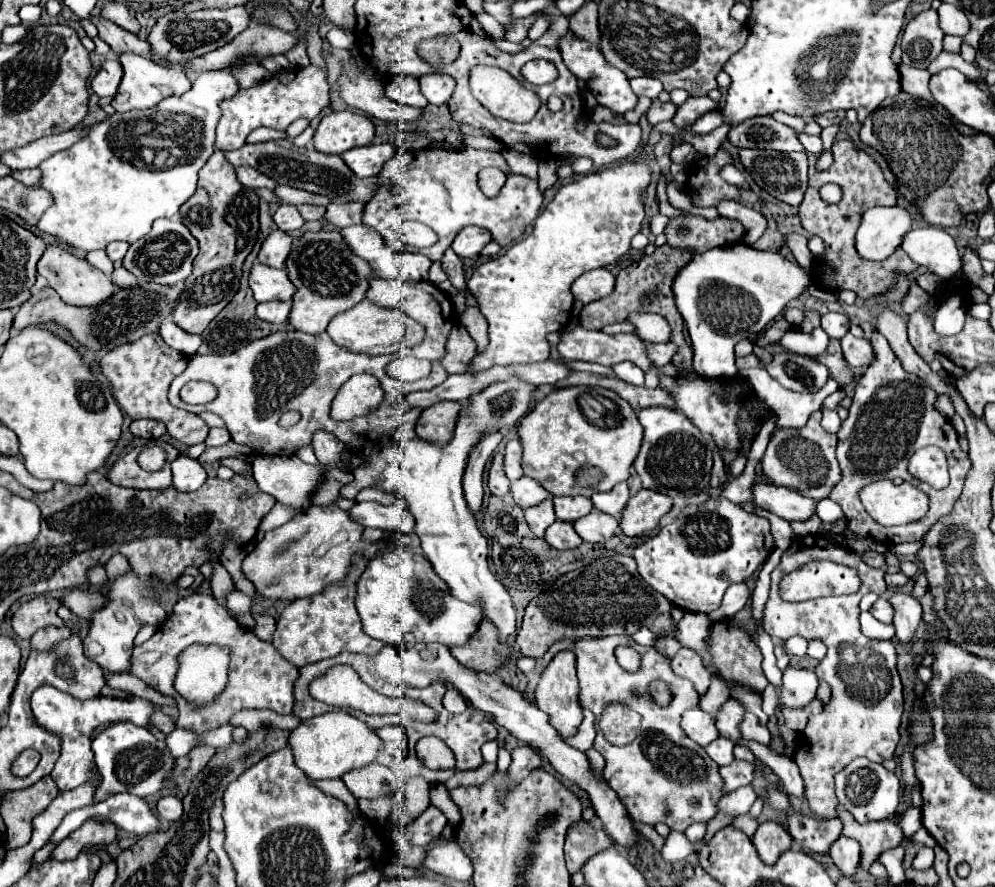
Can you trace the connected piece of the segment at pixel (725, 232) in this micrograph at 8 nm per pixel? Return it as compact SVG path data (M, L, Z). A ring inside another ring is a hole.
M680 215L672 217L664 229L666 243L670 247L688 251L692 255L704 253L714 247L730 247L736 243L744 241L744 225L736 219L728 217L718 217L718 219L704 219L704 217L694 217L694 215ZM678 227L688 227L690 233L686 237L678 235Z

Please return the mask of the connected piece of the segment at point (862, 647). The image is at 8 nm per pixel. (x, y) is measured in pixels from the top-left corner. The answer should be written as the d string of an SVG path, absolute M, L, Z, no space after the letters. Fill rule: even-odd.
M822 535L796 537L792 541L790 549L782 555L780 565L772 571L770 599L768 599L766 609L764 609L764 629L766 629L766 633L770 635L774 644L779 641L785 642L792 636L800 635L804 639L822 639L824 645L828 647L828 655L824 657L822 663L818 663L816 675L818 675L818 679L822 677L830 685L832 695L830 695L830 701L826 703L824 711L818 713L818 715L812 715L808 719L806 729L798 735L796 753L794 753L794 761L796 761L796 765L800 769L800 775L804 779L804 799L810 805L810 809L822 819L838 817L838 811L836 811L838 799L834 795L834 775L842 767L846 767L850 761L854 761L856 757L868 757L870 761L876 761L876 763L892 759L894 757L894 749L896 749L896 745L900 741L898 727L900 727L900 717L902 717L902 683L900 683L900 677L898 677L898 671L896 671L896 649L894 649L894 645L890 641L874 641L874 639L864 637L860 633L860 623L858 623L858 615L860 615L858 603L860 603L860 599L868 593L872 592L880 595L886 590L887 586L884 583L884 571L882 569L872 569L872 567L864 565L862 559L854 551L840 549L840 547L828 543L826 537L822 537ZM824 551L832 551L832 555L830 555L832 561L836 561L840 565L846 565L846 567L852 567L852 569L858 571L860 581L862 581L858 593L842 595L842 597L812 599L812 601L802 601L802 603L782 601L780 595L778 595L778 583L780 583L782 575L792 571L792 569L796 569L798 565L802 565L806 561L822 561L824 559Z

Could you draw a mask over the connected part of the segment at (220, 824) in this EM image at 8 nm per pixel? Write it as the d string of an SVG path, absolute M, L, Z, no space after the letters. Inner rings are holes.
M216 799L210 811L210 827L214 831L224 831L224 819L222 819L222 811L224 811L224 803L222 799Z

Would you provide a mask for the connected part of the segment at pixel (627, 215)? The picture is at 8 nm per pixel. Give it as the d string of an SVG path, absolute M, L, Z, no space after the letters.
M620 161L618 165L582 175L580 179L558 189L556 197L538 215L534 229L526 239L508 247L506 255L488 259L474 269L468 281L468 289L478 299L480 311L488 321L490 343L482 355L472 359L472 363L468 365L468 373L484 371L492 365L534 363L548 359L550 343L546 341L546 335L550 331L560 331L568 323L570 309L574 303L570 293L572 281L594 267L606 267L614 263L630 249L632 237L642 227L644 197L650 179L652 171L644 161Z

